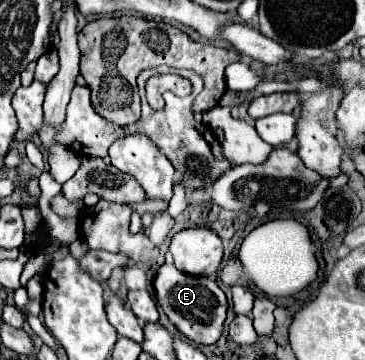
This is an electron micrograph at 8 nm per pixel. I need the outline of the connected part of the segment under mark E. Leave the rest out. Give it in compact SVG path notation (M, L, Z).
M163 264L157 270L153 286L159 306L185 338L193 340L195 344L215 344L219 340L227 316L227 298L215 280L191 276L179 272L173 264Z

